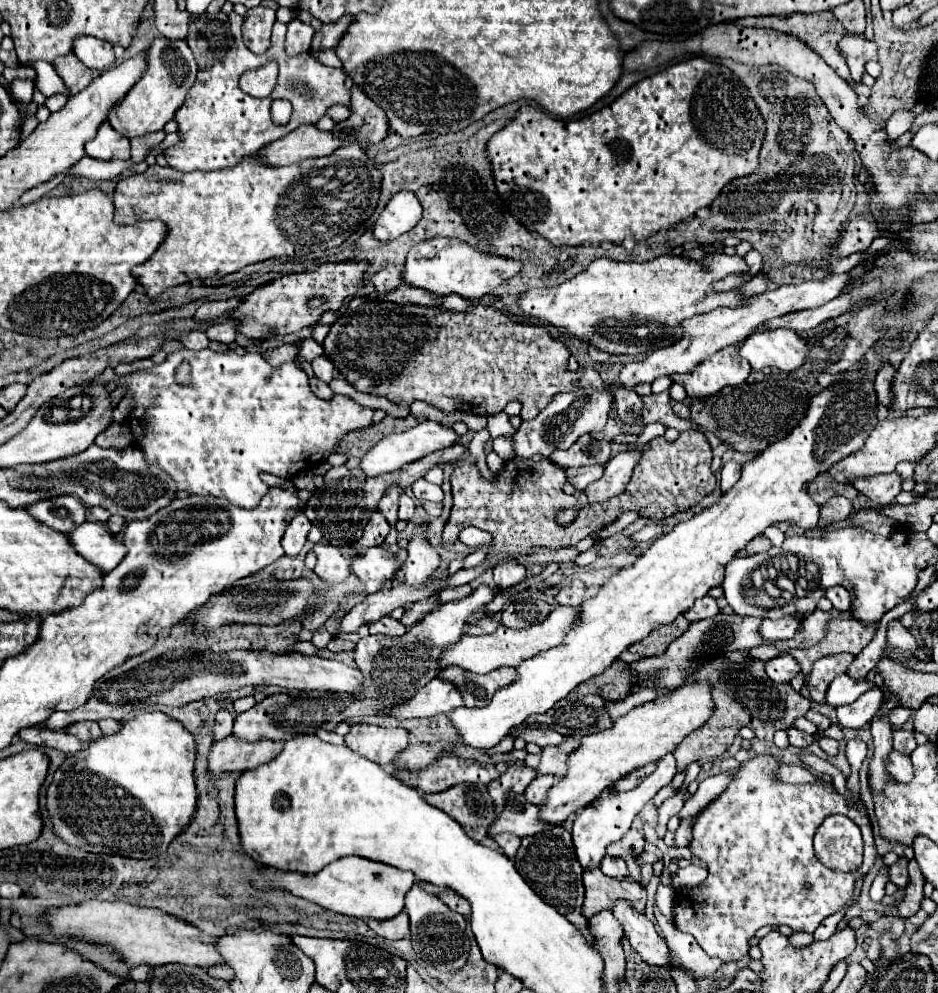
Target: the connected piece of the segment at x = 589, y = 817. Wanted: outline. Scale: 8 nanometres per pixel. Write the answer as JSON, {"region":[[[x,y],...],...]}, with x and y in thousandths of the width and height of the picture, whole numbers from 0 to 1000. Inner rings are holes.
{"region":[[[711,759],[707,765],[700,767],[700,773],[694,781],[690,781],[677,796],[673,798],[664,798],[664,800],[654,800],[651,796],[643,798],[630,812],[624,812],[613,828],[611,828],[611,852],[613,852],[613,862],[617,866],[617,870],[622,872],[622,876],[630,876],[636,874],[645,862],[645,856],[651,848],[660,846],[671,834],[675,824],[683,818],[683,814],[711,790],[715,790],[717,781],[722,779],[722,767],[717,763],[717,759]]]}

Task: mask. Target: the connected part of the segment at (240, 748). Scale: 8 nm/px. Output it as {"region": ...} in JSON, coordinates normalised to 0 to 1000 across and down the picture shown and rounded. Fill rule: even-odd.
{"region":[[[242,741],[227,749],[223,759],[223,775],[231,783],[238,777],[261,777],[263,773],[274,773],[278,769],[289,767],[300,755],[304,747],[291,745],[251,745],[251,741]]]}

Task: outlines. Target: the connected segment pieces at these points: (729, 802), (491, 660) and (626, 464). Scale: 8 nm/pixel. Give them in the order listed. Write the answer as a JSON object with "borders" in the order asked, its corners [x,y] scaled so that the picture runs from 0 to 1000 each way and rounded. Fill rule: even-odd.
{"borders":[[[[807,761],[794,767],[788,775],[784,785],[777,794],[758,808],[745,822],[739,832],[739,848],[735,850],[737,858],[749,866],[756,874],[756,882],[749,890],[732,898],[735,910],[720,910],[720,935],[726,939],[737,941],[745,953],[760,965],[771,969],[790,967],[796,963],[799,947],[805,939],[813,933],[841,933],[848,939],[869,939],[869,935],[886,920],[894,918],[909,900],[909,890],[914,884],[922,882],[929,872],[933,870],[935,856],[931,848],[931,836],[924,822],[901,808],[899,802],[890,798],[888,792],[877,790],[835,790],[824,783],[824,775],[828,773],[828,765],[824,761]],[[886,820],[899,820],[918,834],[922,846],[922,866],[920,872],[912,878],[894,878],[884,876],[882,872],[873,870],[867,858],[867,842],[877,830],[877,826]]],[[[592,610],[592,614],[583,620],[581,626],[570,628],[566,632],[558,632],[558,634],[547,634],[541,630],[532,630],[526,638],[519,640],[498,640],[494,638],[485,649],[481,649],[481,653],[477,653],[468,665],[468,675],[474,675],[479,671],[489,671],[498,677],[506,677],[506,679],[517,679],[523,677],[528,673],[536,673],[536,671],[551,671],[553,667],[583,655],[590,653],[594,649],[600,647],[600,640],[604,638],[604,634],[613,628],[613,622],[617,620],[617,612],[604,612],[604,610]]],[[[683,453],[654,459],[647,465],[647,469],[645,469],[643,479],[639,483],[630,485],[624,491],[624,497],[628,502],[628,508],[647,506],[654,499],[664,497],[666,495],[666,489],[668,489],[668,485],[673,481],[673,477],[675,477],[675,471],[681,465],[681,457],[683,457]]]]}

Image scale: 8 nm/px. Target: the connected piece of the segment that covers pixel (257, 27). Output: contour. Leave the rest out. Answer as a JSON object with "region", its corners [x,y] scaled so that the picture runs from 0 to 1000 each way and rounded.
{"region":[[[274,6],[263,10],[261,22],[259,22],[259,42],[268,52],[272,54],[285,52],[291,22],[293,22],[293,10],[289,8]]]}

